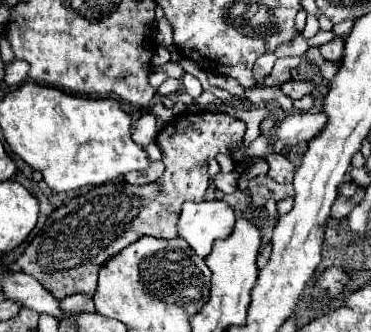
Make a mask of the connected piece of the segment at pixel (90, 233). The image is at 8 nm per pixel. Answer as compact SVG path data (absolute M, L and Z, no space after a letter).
M181 113L167 123L155 143L163 153L163 175L147 185L105 183L89 189L67 205L55 209L25 253L17 259L17 267L33 275L53 297L83 293L93 295L97 287L97 271L105 261L119 251L149 235L157 239L177 237L177 215L181 203L203 201L209 185L207 159L219 153L227 155L233 145L239 145L245 135L245 123L225 113Z

